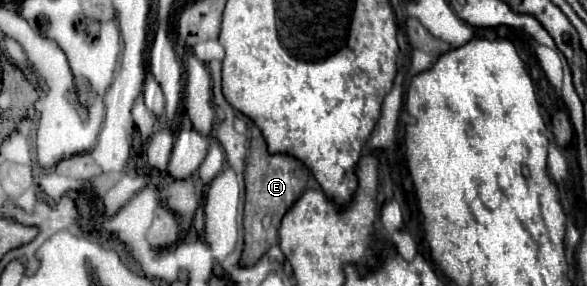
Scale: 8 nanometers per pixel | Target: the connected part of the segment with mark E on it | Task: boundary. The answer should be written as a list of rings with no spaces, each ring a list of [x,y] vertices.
[[[252,126],[250,140],[250,156],[246,162],[246,202],[244,202],[244,250],[240,258],[240,266],[254,266],[270,246],[278,242],[278,228],[288,212],[288,208],[300,198],[306,188],[306,180],[310,170],[296,158],[286,154],[268,154],[262,132]]]

